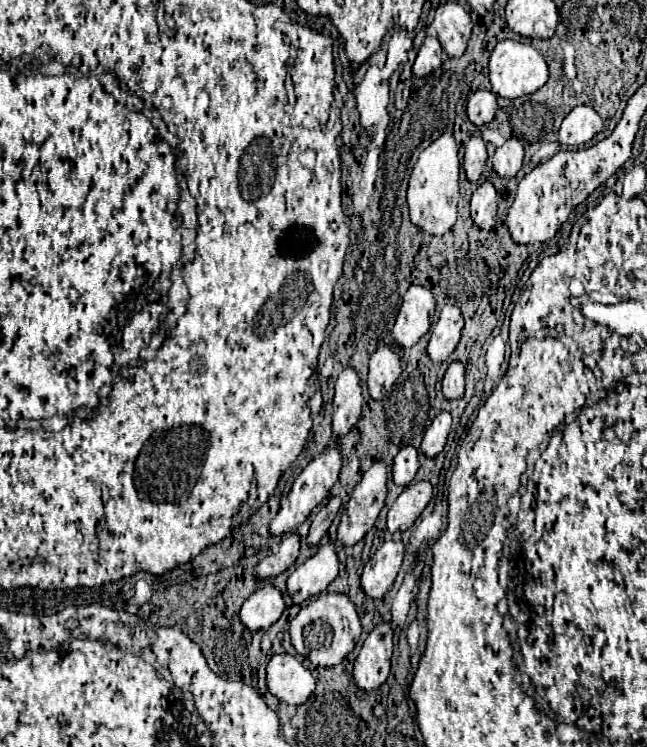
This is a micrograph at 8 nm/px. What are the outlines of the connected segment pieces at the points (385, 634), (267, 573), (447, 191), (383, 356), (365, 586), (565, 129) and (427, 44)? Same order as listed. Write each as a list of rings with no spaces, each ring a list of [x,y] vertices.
[[[382,622],[368,634],[360,654],[354,660],[352,676],[360,690],[378,690],[386,682],[390,674],[392,648],[392,628]]]
[[[298,534],[284,536],[278,550],[272,552],[270,556],[266,556],[254,568],[254,576],[258,580],[268,580],[268,578],[274,578],[274,576],[282,574],[284,570],[288,570],[294,564],[294,560],[298,556],[298,550],[300,550],[300,536]]]
[[[442,134],[436,142],[432,142],[426,150],[420,152],[418,162],[410,174],[406,194],[410,220],[414,226],[434,236],[442,236],[454,226],[458,204],[458,174],[460,174],[458,146],[450,134]]]
[[[382,346],[370,356],[370,372],[368,372],[368,392],[374,400],[382,400],[398,380],[402,368],[398,356]]]
[[[386,540],[376,554],[370,556],[362,570],[360,586],[366,596],[370,598],[382,598],[394,584],[394,578],[400,570],[404,556],[404,544]]]
[[[576,106],[562,122],[558,130],[558,142],[562,146],[580,146],[592,140],[602,130],[602,118],[590,106]]]
[[[428,36],[418,50],[418,56],[412,66],[412,74],[416,78],[422,78],[422,76],[434,72],[436,68],[440,68],[440,64],[442,64],[442,46],[440,46],[438,38]]]

